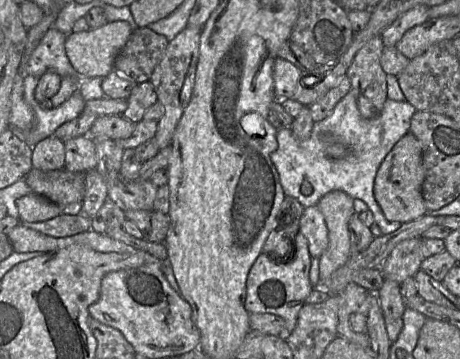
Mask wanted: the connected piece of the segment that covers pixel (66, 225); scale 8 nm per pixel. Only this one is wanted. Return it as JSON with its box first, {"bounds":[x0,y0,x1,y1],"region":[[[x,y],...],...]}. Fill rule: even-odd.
{"bounds":[20,214,91,238],"region":[[[60,214],[43,222],[20,220],[20,223],[27,228],[56,238],[70,237],[91,229],[91,220],[84,215]]]}

